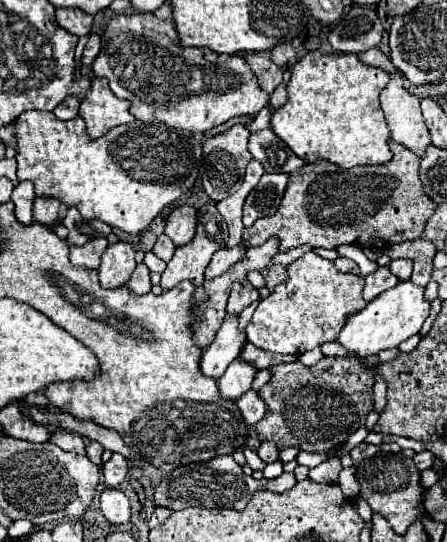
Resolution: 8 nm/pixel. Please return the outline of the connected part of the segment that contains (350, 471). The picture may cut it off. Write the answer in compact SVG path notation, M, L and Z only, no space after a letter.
M354 466L352 468L344 468L340 472L340 478L338 478L338 486L342 490L342 494L346 498L356 498L358 496L358 482L354 478Z

